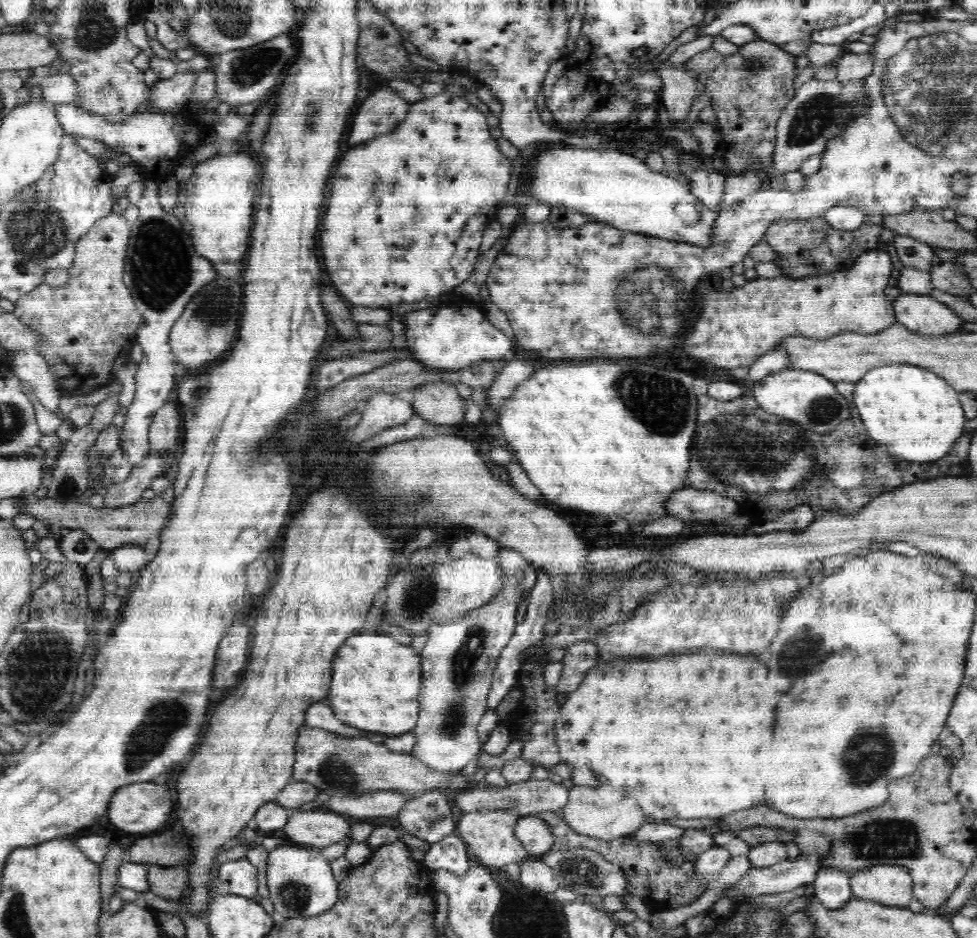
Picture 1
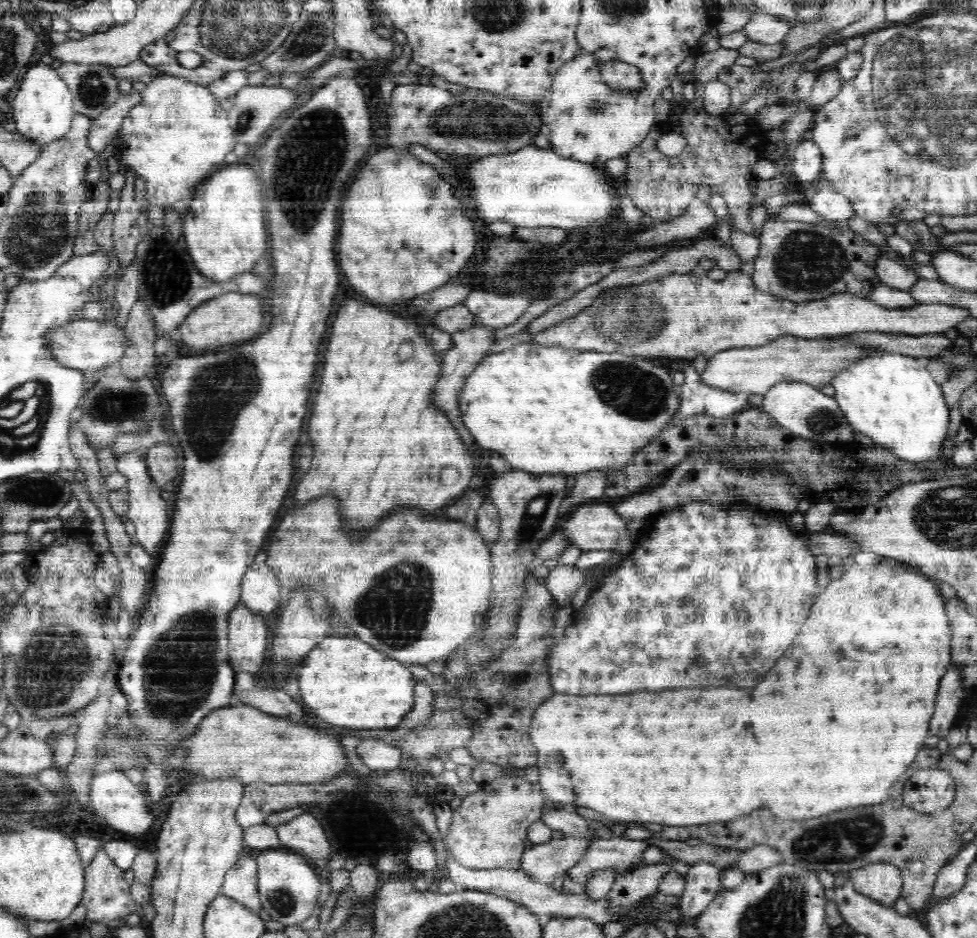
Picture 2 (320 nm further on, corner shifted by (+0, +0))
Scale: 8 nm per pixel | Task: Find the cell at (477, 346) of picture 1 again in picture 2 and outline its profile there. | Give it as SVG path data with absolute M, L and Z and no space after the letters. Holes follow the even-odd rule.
M471 290L465 303L476 316L477 326L494 330L516 322L531 304L526 292L504 294L486 290Z

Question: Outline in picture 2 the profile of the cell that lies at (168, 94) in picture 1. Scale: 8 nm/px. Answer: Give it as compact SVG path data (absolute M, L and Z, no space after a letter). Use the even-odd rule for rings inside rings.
M139 86L128 94L121 93L119 100L111 108L104 110L93 120L92 129L89 132L90 148L93 148L95 153L104 151L112 142L112 136L118 132L130 110L144 99L144 89Z

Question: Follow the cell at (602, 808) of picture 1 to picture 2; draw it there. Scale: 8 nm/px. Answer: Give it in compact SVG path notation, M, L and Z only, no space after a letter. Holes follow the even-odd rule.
M563 836L550 839L542 844L528 847L520 858L519 868L531 876L532 880L552 885L558 874L578 864L592 842L591 838Z

